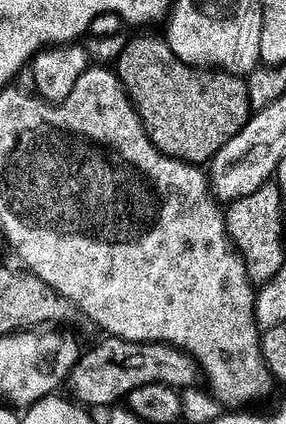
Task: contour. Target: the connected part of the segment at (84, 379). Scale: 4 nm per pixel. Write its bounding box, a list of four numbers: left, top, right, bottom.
[66,336,198,407]

